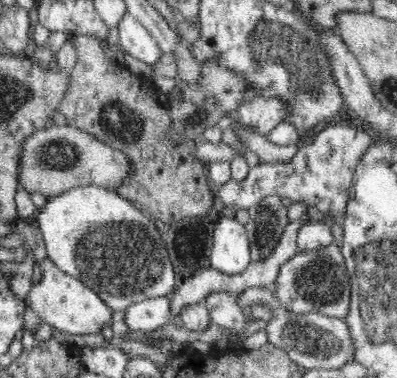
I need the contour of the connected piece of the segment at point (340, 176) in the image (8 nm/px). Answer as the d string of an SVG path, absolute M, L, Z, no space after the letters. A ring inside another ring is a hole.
M322 125L311 145L300 144L297 153L287 163L261 162L259 165L251 164L249 173L243 181L232 181L225 183L220 189L220 199L223 206L229 209L249 209L252 205L259 203L267 196L278 195L290 197L292 203L302 201L307 206L316 207L325 217L328 224L341 224L345 219L346 205L351 201L350 189L352 186L354 167L361 158L362 153L370 144L370 134L367 128L341 127L341 125Z

